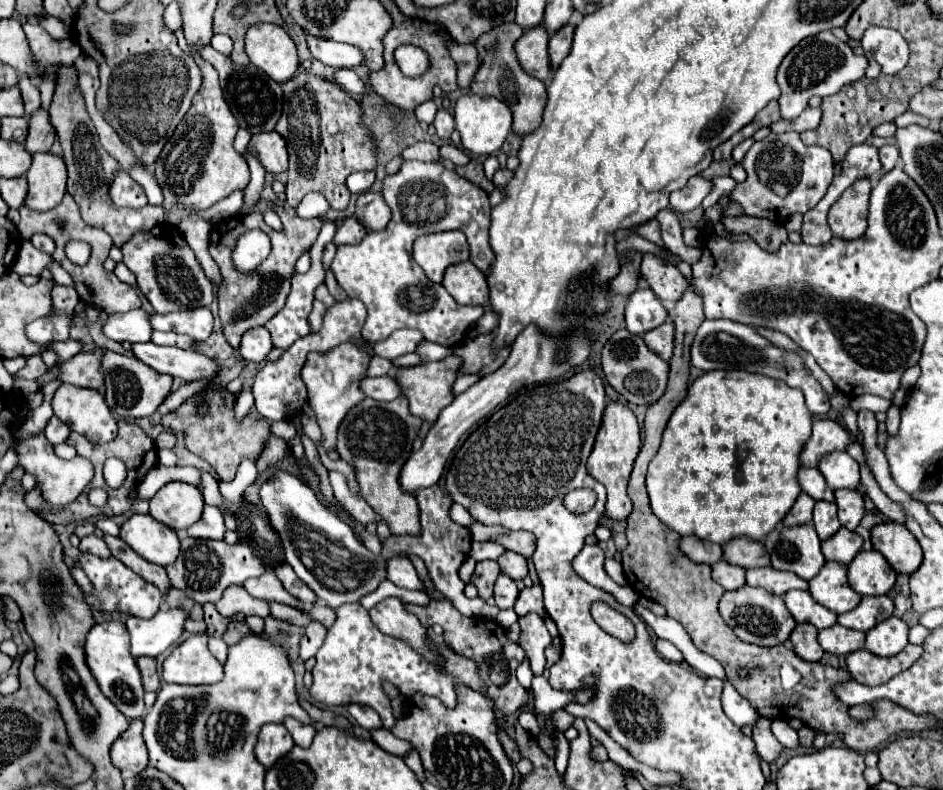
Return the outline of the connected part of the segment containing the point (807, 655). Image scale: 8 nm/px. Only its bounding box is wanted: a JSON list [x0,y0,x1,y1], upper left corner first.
[790,624,824,662]

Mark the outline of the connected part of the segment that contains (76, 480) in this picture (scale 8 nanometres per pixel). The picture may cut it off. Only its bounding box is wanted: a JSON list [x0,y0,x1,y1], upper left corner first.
[12,434,94,506]

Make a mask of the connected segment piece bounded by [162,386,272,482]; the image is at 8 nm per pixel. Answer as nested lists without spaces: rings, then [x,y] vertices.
[[[208,386],[184,400],[180,408],[162,418],[162,426],[174,434],[182,432],[186,448],[192,454],[204,458],[216,470],[222,482],[234,480],[242,458],[250,458],[252,462],[256,462],[264,450],[264,444],[272,436],[268,420],[244,416],[244,420],[238,422],[234,416],[234,404],[234,394],[230,394],[224,386]]]

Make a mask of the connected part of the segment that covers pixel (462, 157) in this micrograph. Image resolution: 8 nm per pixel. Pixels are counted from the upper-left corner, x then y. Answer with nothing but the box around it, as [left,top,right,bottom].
[440,144,470,166]

